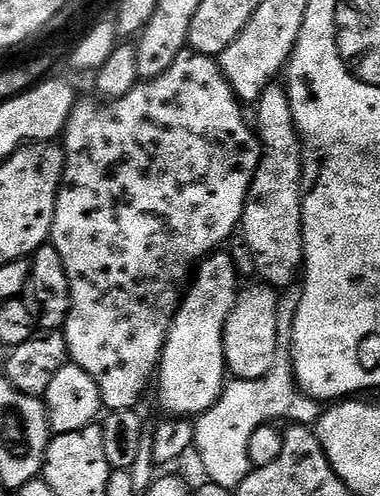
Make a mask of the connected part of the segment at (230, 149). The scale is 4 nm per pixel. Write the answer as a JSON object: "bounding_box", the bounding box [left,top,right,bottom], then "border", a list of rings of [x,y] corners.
{"bounding_box":[50,50,260,412],"border":[[[186,50],[178,54],[178,58],[174,58],[174,66],[170,66],[166,74],[158,74],[158,78],[136,83],[133,89],[120,99],[111,102],[93,99],[81,99],[76,103],[68,119],[68,125],[64,127],[62,137],[64,177],[56,195],[56,213],[50,243],[58,250],[70,282],[72,309],[68,311],[68,321],[62,329],[68,343],[68,359],[82,370],[86,370],[86,374],[90,374],[94,382],[98,382],[104,408],[108,412],[121,412],[127,408],[137,407],[140,395],[148,388],[148,379],[151,376],[153,379],[157,375],[160,355],[172,319],[176,316],[176,309],[179,308],[186,285],[193,275],[194,266],[199,265],[204,257],[223,249],[224,243],[232,235],[237,235],[246,206],[246,194],[250,190],[250,182],[260,161],[260,142],[249,121],[248,124],[244,121],[244,112],[240,109],[243,108],[242,102],[222,74],[219,63],[213,57],[204,56],[200,52]]]}

